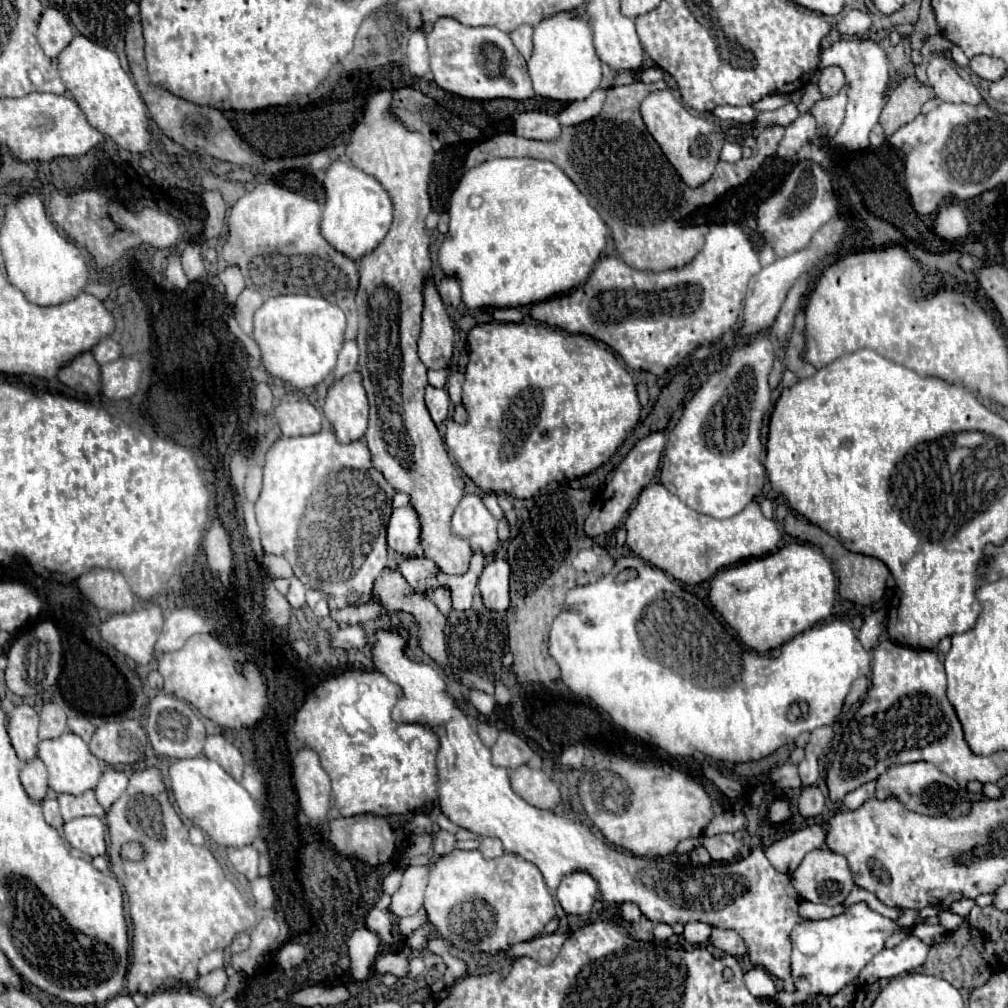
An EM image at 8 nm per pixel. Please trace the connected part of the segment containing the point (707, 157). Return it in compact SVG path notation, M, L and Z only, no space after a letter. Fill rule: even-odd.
M670 89L648 93L646 99L640 103L640 113L650 135L656 139L656 143L688 187L698 187L710 179L726 135L720 123L690 113L686 107L682 107L680 97L676 97Z

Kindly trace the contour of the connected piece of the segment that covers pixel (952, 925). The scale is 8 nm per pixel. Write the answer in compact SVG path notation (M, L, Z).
M944 911L944 913L940 913L940 923L948 929L948 931L954 931L954 929L958 929L962 923L966 923L968 921L968 917L960 917L960 915L954 915L954 913L950 913L950 911Z

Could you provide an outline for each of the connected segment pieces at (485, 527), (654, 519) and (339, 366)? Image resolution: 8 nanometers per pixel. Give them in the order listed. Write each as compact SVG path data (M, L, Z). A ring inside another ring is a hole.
M464 495L452 515L452 533L464 537L472 551L492 555L498 547L496 519L486 509L482 497Z
M648 485L626 519L626 545L644 561L672 575L676 581L694 585L708 581L720 567L734 565L750 557L774 553L780 543L780 533L772 519L766 519L756 501L748 503L730 519L714 519L696 513L672 495L664 485Z
M346 341L342 351L340 351L340 355L338 355L334 377L340 379L340 377L356 371L356 365L358 365L358 347L356 347L356 341Z

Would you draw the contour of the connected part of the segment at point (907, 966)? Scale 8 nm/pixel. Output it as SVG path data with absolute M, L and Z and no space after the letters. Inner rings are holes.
M906 937L892 949L882 949L862 971L860 983L872 983L878 979L894 979L902 973L908 973L920 967L926 961L928 945L916 937Z

